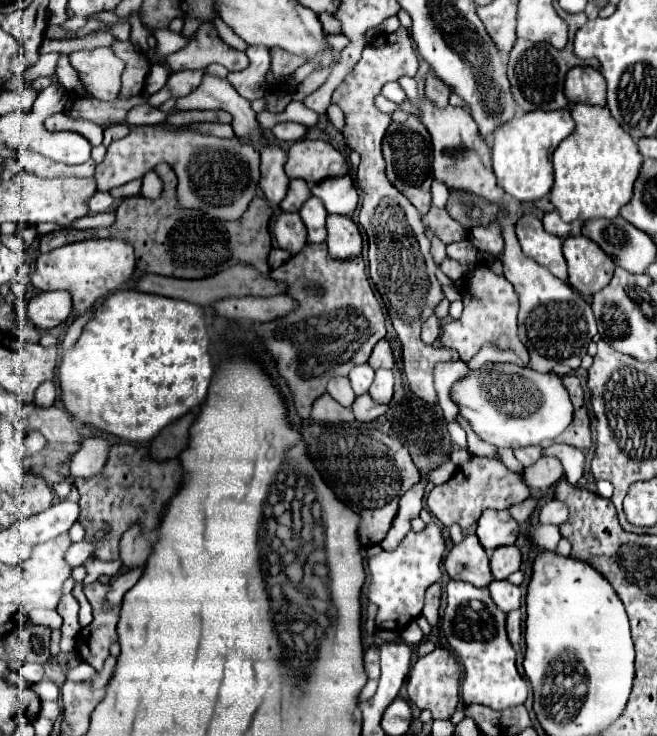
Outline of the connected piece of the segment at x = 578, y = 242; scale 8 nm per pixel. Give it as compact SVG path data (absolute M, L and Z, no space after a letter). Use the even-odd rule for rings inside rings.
M567 237L563 241L563 255L569 265L569 285L581 295L593 295L603 289L615 271L615 263L591 239Z

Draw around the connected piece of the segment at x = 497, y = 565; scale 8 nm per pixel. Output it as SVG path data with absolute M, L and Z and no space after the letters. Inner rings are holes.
M505 545L495 549L491 555L491 571L493 579L507 579L521 565L521 551L515 545Z

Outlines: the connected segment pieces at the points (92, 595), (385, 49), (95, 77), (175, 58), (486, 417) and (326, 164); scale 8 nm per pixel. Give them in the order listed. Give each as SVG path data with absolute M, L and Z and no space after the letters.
M99 581L85 585L85 595L93 607L93 621L85 629L79 631L79 653L83 661L93 665L97 671L103 667L105 659L109 657L111 643L117 641L117 621L119 621L119 609L103 609L103 597L107 593L109 585L103 585Z
M399 27L397 33L379 33L371 45L363 51L363 57L353 67L353 71L343 79L343 83L333 93L333 103L337 103L345 113L345 129L343 137L347 145L361 155L361 165L357 167L357 185L363 193L359 223L367 231L369 239L369 275L383 297L383 303L389 311L391 323L403 343L403 371L407 375L411 391L427 401L429 405L437 403L437 393L433 387L433 365L439 361L459 359L455 351L447 351L445 347L427 347L417 327L421 327L427 317L435 313L435 307L443 299L441 283L435 277L437 263L431 257L431 241L425 235L425 227L417 209L399 193L385 175L385 161L381 155L381 141L391 123L387 113L381 113L373 99L381 91L387 81L397 81L407 73L417 73L419 61L411 45L409 31Z
M99 47L99 49L91 49L91 51L77 51L71 53L71 65L79 71L83 87L99 101L113 101L119 95L121 89L121 73L123 73L123 63L119 61L119 57L113 55L111 47Z
M203 21L197 29L195 39L183 49L167 57L167 65L171 71L205 69L211 63L219 63L229 71L241 71L249 67L247 55L243 51L229 47L213 29L211 21Z
M503 363L503 369L471 371L451 387L451 399L457 403L459 415L469 421L471 429L497 449L519 449L555 439L573 419L569 393L555 373L537 373L515 363Z
M301 139L295 141L289 149L285 173L291 179L299 177L305 179L309 185L317 185L323 179L349 173L349 165L331 143Z

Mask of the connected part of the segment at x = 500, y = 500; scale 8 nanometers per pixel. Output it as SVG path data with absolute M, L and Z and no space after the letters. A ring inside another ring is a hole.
M473 457L467 465L459 467L457 473L443 485L435 485L427 497L429 511L447 527L457 523L461 529L469 529L477 523L485 509L509 509L523 503L529 497L529 487L523 477L509 471L501 461L487 457Z

